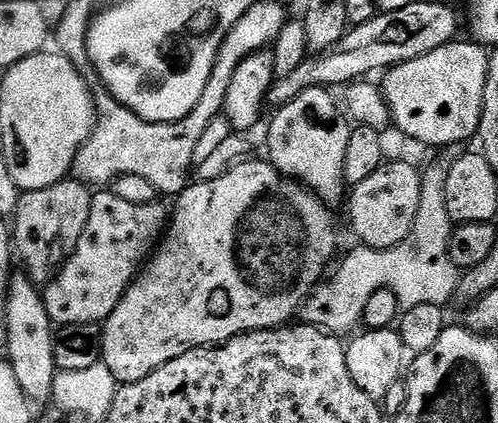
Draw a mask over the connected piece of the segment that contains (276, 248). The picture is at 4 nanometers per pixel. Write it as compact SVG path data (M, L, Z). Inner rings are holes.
M246 158L240 164L234 164L232 168L225 169L223 175L217 180L190 183L182 190L181 195L176 197L177 212L175 208L168 221L167 235L164 237L163 243L137 273L133 283L123 294L119 306L115 306L115 310L105 319L101 328L101 360L107 366L107 370L111 370L118 385L139 382L143 378L147 378L147 374L159 370L159 366L196 348L225 344L231 338L241 336L245 332L286 327L304 308L305 301L313 295L314 288L322 283L323 277L326 275L325 267L329 263L331 263L330 265L334 263L333 255L337 252L337 228L333 225L332 214L329 213L332 211L322 204L304 184L298 184L296 180L282 176L272 164L264 159L261 159L262 161L253 159Z

